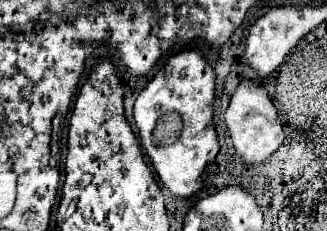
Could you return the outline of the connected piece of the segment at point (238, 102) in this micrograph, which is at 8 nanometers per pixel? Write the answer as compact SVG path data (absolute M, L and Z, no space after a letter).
M242 79L236 87L230 105L226 109L226 127L232 137L232 143L236 147L236 153L244 159L244 163L264 163L284 141L282 123L278 119L276 107L272 99L268 97L266 89L260 83L254 83L252 79Z

